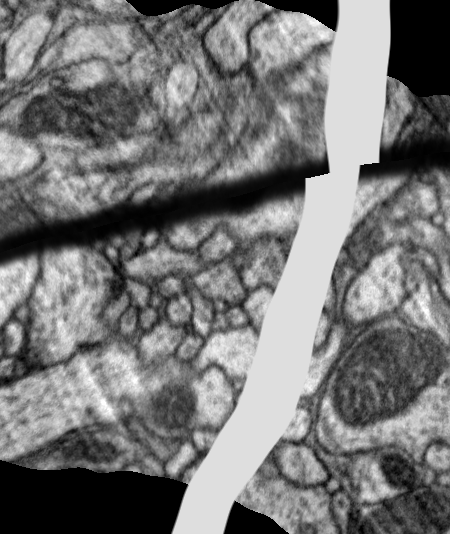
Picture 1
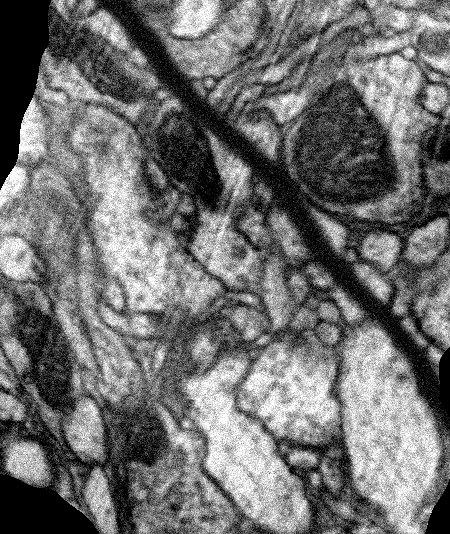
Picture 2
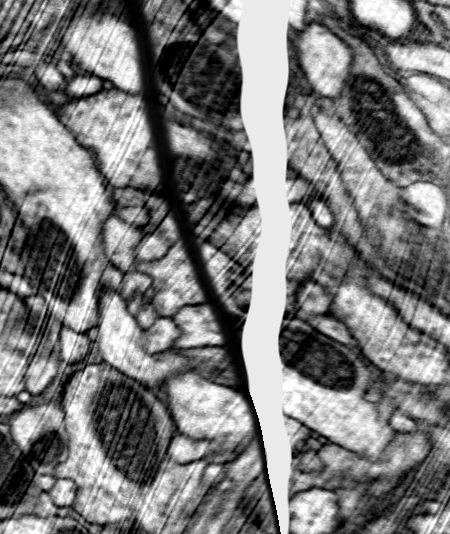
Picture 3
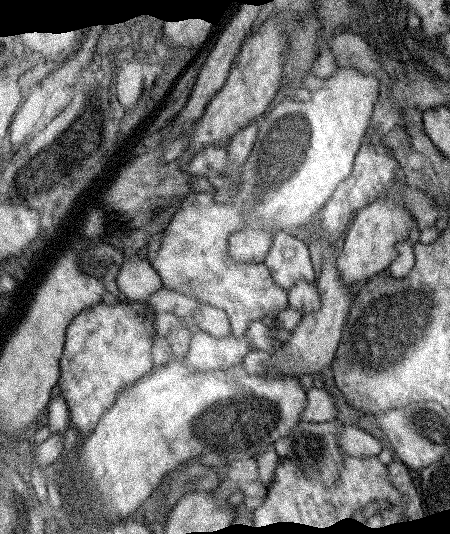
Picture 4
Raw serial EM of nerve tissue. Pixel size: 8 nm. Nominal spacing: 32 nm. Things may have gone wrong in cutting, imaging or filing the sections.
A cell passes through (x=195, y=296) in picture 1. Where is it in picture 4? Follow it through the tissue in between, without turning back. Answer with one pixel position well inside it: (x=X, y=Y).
(x=261, y=336)

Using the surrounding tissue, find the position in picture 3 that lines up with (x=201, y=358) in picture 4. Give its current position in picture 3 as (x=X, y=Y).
(x=116, y=232)

